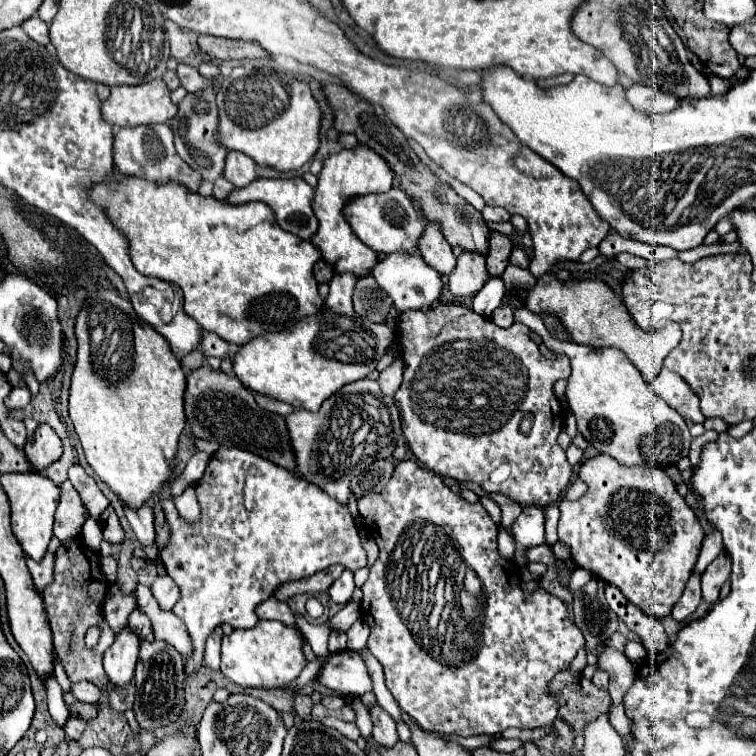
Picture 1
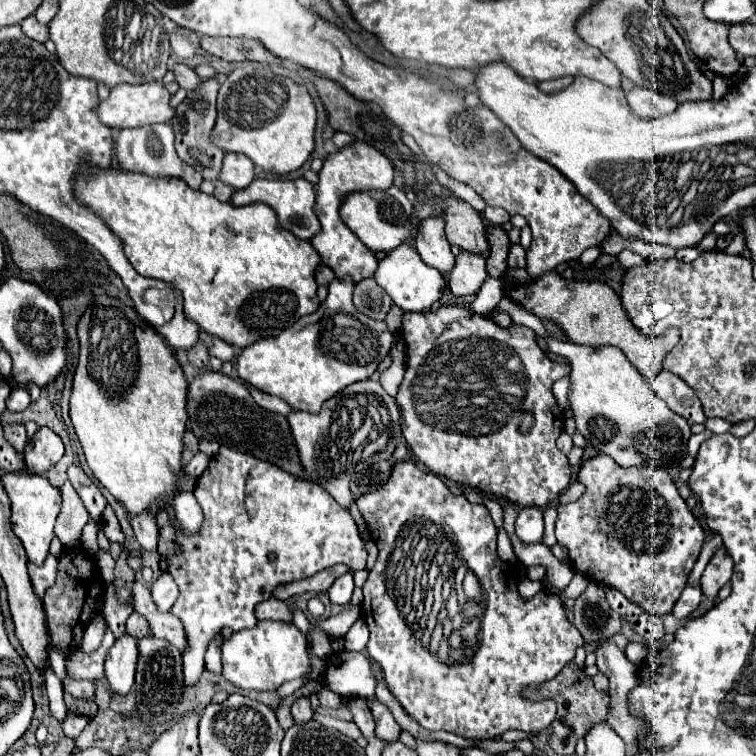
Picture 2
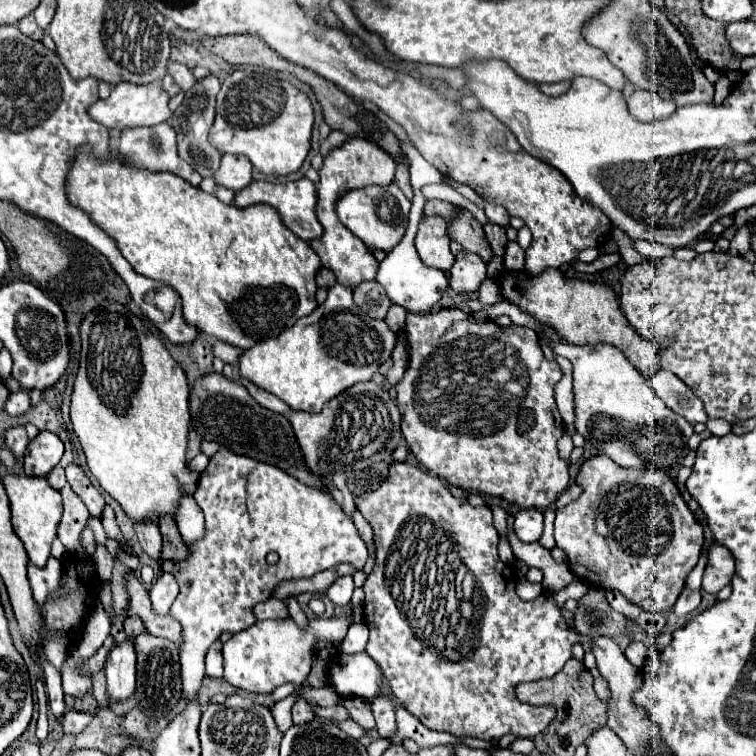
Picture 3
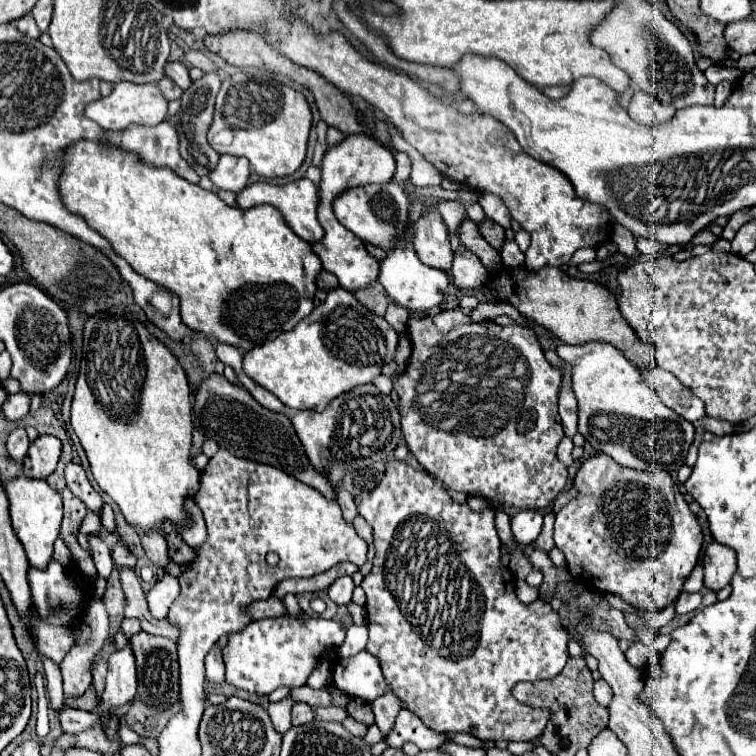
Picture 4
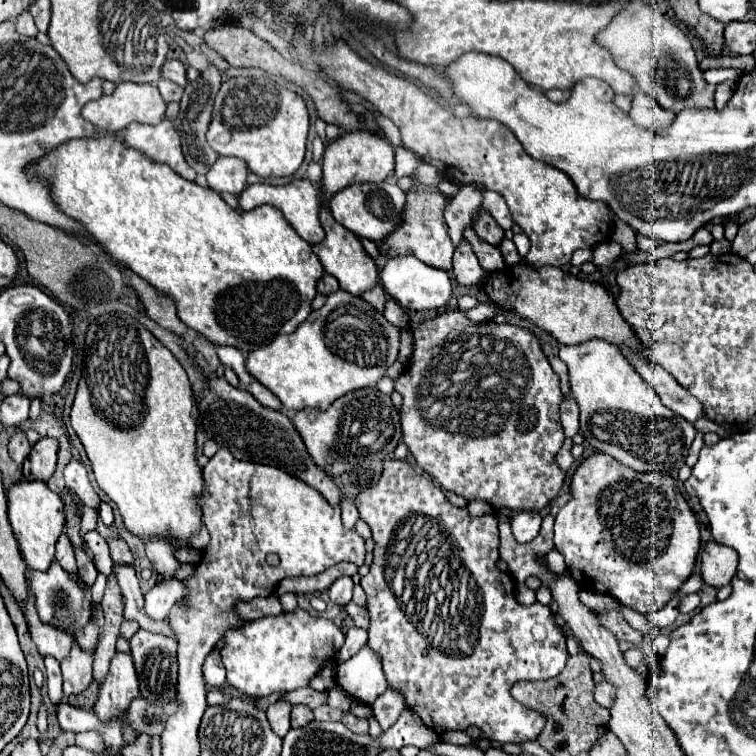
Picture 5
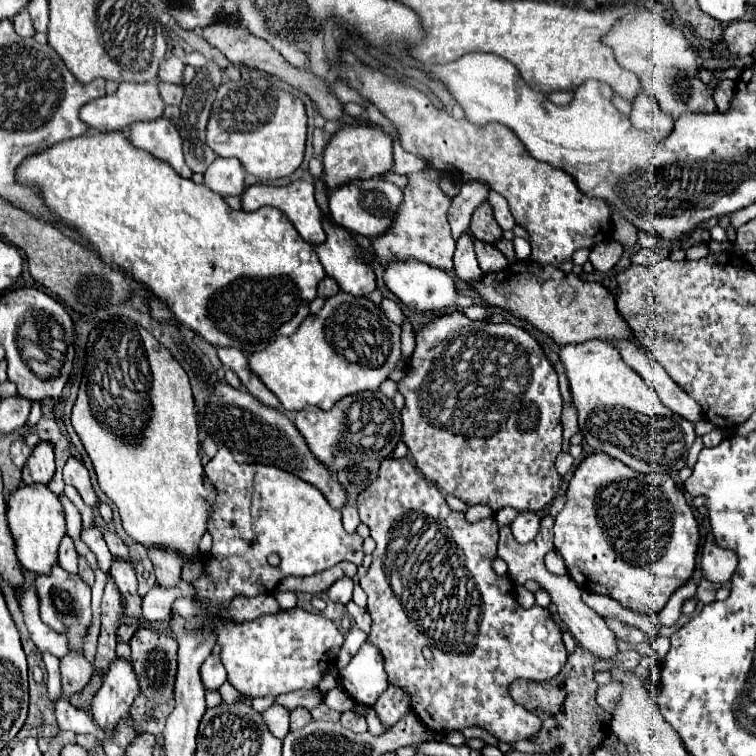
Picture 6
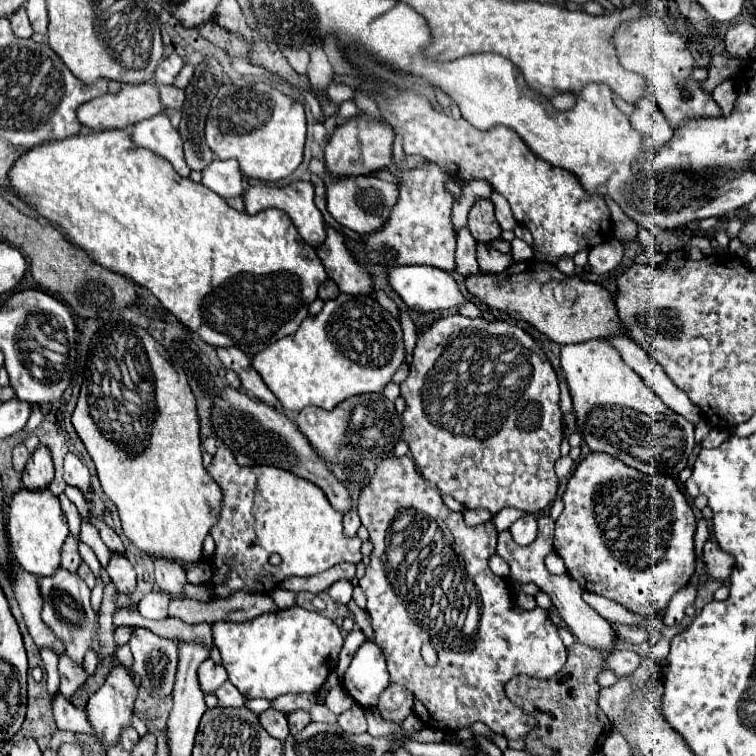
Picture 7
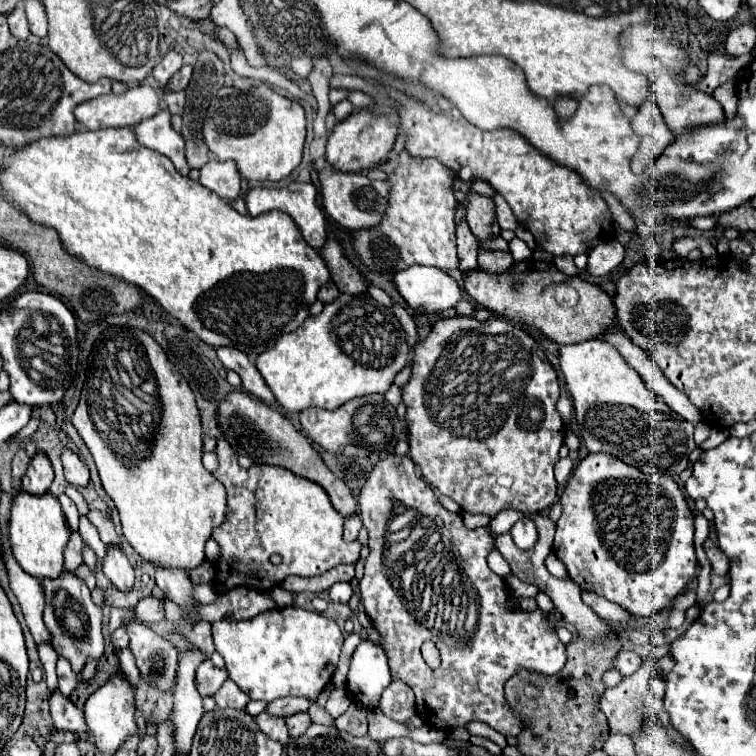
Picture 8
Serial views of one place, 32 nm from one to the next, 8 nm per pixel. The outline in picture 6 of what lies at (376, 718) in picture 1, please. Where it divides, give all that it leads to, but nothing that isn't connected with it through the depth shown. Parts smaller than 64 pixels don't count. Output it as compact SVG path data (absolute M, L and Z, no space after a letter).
M394 684L386 688L386 692L380 694L378 702L374 704L374 710L378 712L384 726L396 724L404 714L412 712L410 696L402 688L396 688Z

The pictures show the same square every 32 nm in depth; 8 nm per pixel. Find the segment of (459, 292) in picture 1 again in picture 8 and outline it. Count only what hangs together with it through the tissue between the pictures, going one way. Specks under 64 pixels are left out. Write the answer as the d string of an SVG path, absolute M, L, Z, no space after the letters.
M466 220L456 224L456 236L458 236L458 256L460 256L460 270L470 272L478 268L476 256L478 256L478 240L468 228Z

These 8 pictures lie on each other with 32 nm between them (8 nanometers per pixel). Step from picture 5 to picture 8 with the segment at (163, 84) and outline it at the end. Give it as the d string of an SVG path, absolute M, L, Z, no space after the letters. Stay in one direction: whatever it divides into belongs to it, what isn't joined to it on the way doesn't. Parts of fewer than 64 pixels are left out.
M170 92L164 96L164 102L168 106L168 110L172 114L178 114L178 116L184 116L184 108L186 108L186 98L184 98L184 92Z

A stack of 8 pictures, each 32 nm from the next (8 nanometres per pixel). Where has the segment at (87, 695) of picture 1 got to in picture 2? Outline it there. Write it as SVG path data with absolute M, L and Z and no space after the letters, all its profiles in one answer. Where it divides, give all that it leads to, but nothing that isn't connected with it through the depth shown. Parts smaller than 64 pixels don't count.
M66 674L64 690L66 690L68 694L72 694L74 698L94 698L94 684L92 684L90 680L74 678L72 674Z

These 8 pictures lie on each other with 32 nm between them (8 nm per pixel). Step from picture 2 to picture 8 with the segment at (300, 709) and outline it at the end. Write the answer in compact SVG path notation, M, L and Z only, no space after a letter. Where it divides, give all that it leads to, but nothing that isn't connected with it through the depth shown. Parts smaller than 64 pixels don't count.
M300 712L300 714L294 714L294 716L288 716L286 718L286 726L288 726L288 734L290 738L296 738L296 736L302 736L308 728L310 728L310 716L306 712Z

